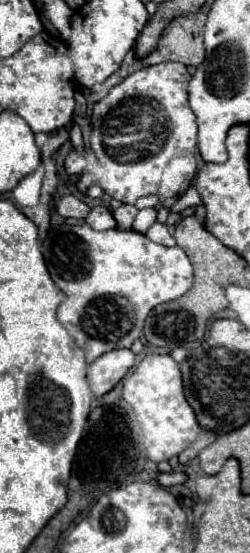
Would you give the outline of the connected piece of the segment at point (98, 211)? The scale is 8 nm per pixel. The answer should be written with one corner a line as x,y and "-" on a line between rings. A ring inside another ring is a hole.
99,206
89,212
89,216
85,218
85,222
87,222
93,230
109,230
109,228
115,226
115,220
113,220
113,216
109,214
109,210
99,208

